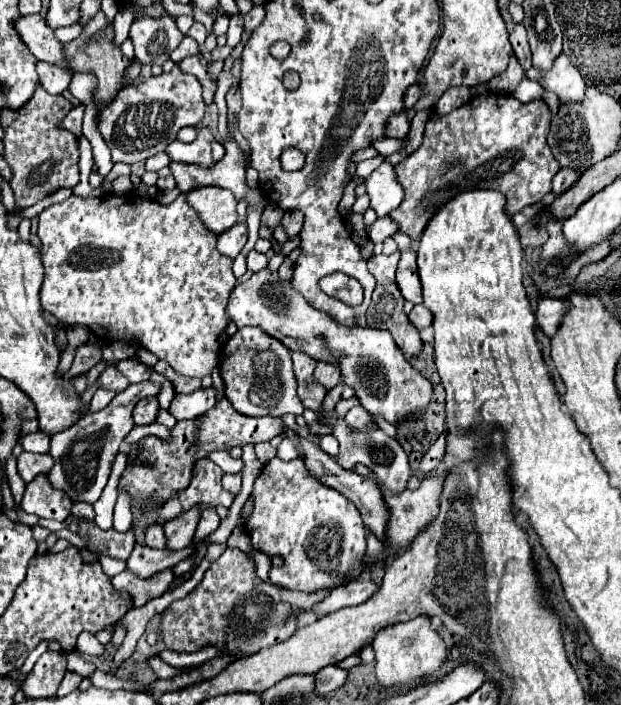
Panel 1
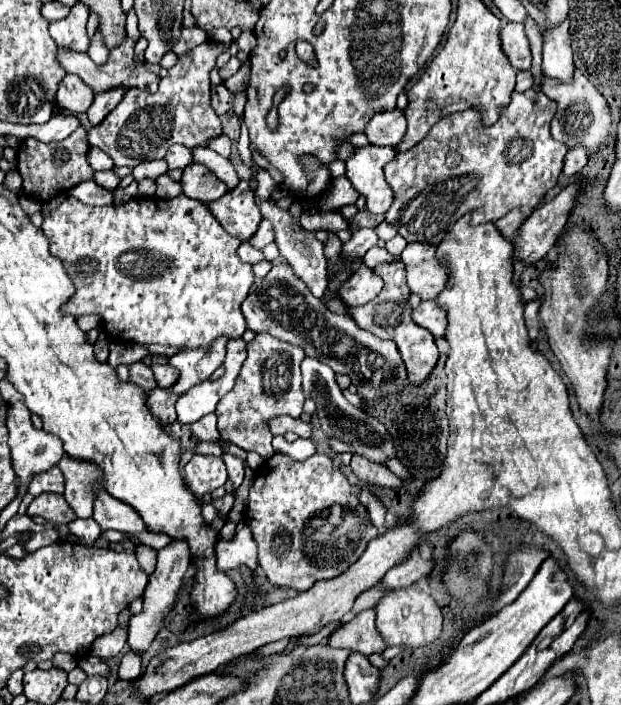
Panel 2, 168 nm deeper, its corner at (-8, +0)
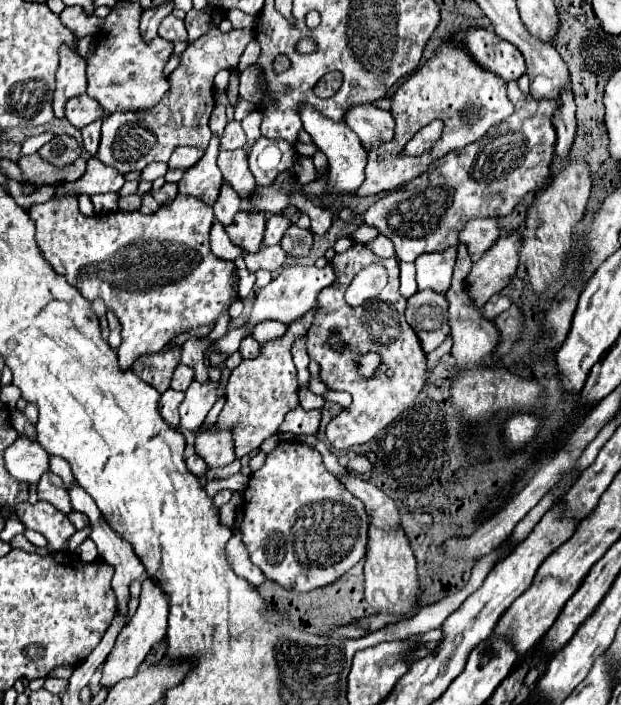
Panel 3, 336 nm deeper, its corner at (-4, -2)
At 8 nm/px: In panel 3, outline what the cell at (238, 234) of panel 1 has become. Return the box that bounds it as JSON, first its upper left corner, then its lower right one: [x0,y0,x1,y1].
[263,216,293,246]

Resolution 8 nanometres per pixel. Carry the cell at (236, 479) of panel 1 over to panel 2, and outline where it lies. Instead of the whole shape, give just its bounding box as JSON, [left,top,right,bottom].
[223,454,243,488]

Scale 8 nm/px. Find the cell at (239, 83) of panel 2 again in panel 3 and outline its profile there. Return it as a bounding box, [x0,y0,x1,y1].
[179,136,221,204]

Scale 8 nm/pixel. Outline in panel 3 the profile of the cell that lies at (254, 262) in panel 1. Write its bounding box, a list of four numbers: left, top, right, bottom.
[211,220,243,260]

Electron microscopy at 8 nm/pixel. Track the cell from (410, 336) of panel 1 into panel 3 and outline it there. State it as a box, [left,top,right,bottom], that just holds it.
[307,244,427,450]

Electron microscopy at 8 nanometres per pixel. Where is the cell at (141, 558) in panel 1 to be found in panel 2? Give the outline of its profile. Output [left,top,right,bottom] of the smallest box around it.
[215,522,257,572]

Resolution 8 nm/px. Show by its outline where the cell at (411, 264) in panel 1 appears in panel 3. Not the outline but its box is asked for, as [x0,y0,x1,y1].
[415,246,457,294]

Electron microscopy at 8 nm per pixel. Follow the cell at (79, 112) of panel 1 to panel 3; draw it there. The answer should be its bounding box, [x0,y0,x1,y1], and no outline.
[97,28,253,174]

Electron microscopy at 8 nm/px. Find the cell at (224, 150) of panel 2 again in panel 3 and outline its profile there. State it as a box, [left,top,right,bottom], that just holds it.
[221,120,245,150]

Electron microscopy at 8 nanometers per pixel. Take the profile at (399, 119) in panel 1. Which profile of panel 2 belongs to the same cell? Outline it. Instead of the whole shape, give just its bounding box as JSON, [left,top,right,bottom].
[365,108,407,146]

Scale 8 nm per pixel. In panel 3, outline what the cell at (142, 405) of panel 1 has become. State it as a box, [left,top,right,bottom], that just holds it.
[159,390,185,426]

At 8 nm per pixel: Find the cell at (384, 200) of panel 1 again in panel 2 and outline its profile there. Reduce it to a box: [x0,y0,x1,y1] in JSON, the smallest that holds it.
[345,146,395,214]

